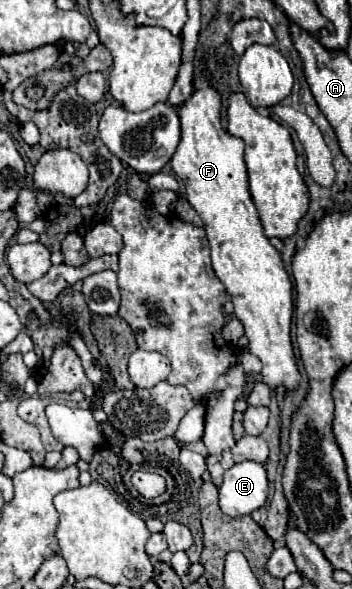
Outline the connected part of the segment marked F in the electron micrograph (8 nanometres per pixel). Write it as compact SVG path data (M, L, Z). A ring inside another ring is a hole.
M201 74L195 80L195 94L181 106L179 118L181 118L181 142L171 158L171 166L175 176L185 184L187 200L197 210L205 224L207 240L211 246L211 262L217 278L223 282L225 290L231 296L231 302L235 306L235 318L243 324L245 336L249 338L249 352L255 354L263 368L261 378L271 388L277 390L279 386L285 392L293 392L301 384L301 374L297 368L297 360L291 346L291 318L293 318L293 286L291 278L285 272L281 254L275 250L275 246L269 242L269 238L263 232L263 226L259 222L259 214L255 210L255 204L249 194L249 180L247 180L247 168L243 160L243 140L233 138L227 134L221 126L221 94L213 90L209 84L209 74Z

